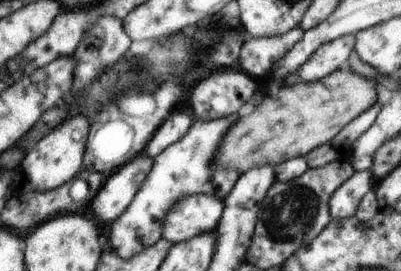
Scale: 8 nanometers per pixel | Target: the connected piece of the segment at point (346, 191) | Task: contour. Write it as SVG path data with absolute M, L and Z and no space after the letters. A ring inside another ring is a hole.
M369 170L354 171L345 183L331 193L327 201L330 218L341 220L353 217L361 197L374 190L375 183Z

